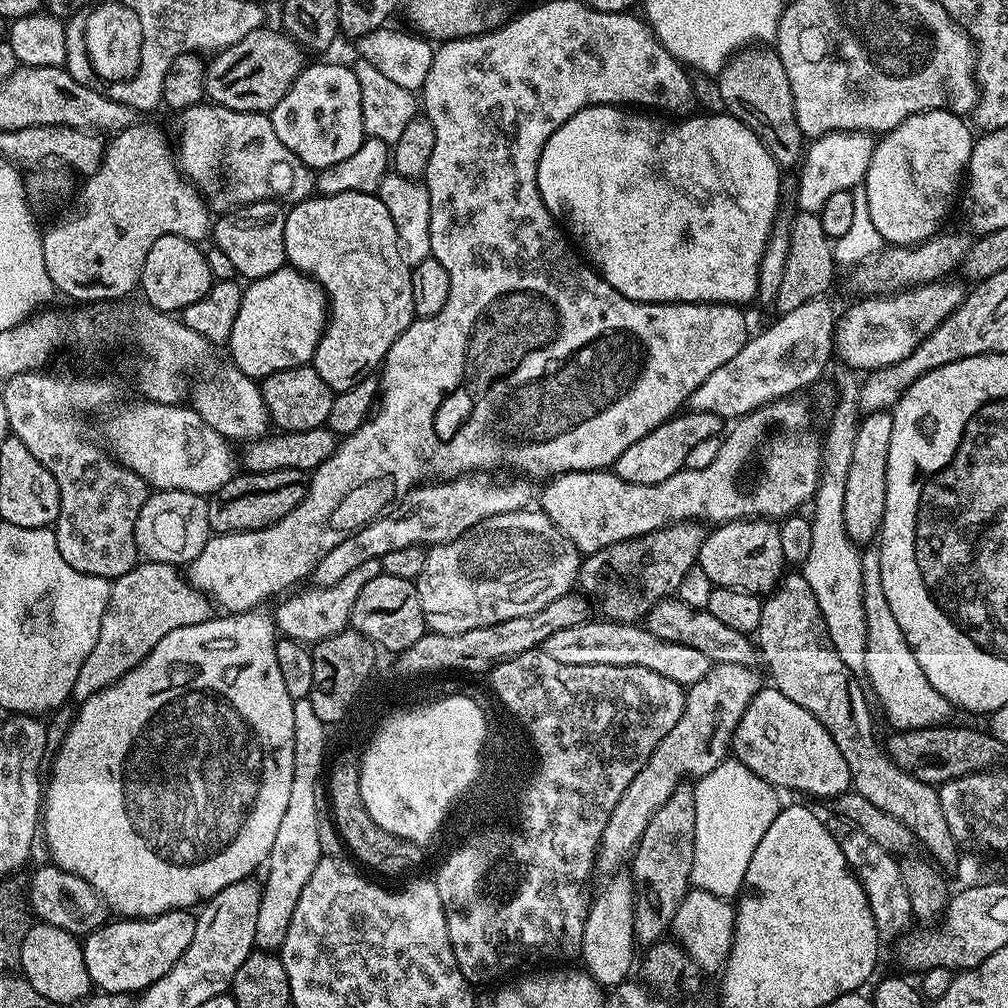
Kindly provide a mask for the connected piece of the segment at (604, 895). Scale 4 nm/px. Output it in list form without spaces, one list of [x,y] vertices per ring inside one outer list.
[[[612,874],[607,877],[608,885],[597,894],[588,905],[588,916],[584,919],[582,930],[582,946],[579,959],[584,960],[583,967],[589,976],[593,976],[596,983],[605,989],[611,990],[618,984],[629,979],[628,971],[633,971],[634,961],[637,959],[638,945],[634,934],[634,894],[632,893],[632,877],[628,874]]]

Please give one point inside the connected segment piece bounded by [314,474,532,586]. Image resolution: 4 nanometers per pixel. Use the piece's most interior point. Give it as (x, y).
(432, 513)

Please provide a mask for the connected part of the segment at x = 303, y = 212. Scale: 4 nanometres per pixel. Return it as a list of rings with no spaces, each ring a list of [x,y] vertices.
[[[347,192],[329,196],[313,194],[306,200],[295,201],[287,209],[284,217],[284,258],[291,267],[311,276],[320,285],[320,290],[326,297],[326,323],[312,355],[310,367],[318,374],[318,378],[322,378],[322,382],[326,382],[326,386],[332,388],[333,393],[345,392],[350,390],[350,386],[358,386],[358,382],[373,375],[383,365],[390,346],[394,346],[394,342],[409,328],[413,320],[417,319],[414,310],[414,289],[410,287],[412,270],[406,262],[402,262],[402,254],[398,254],[398,230],[394,230],[394,218],[390,218],[390,210],[382,206],[379,195],[371,192]]]

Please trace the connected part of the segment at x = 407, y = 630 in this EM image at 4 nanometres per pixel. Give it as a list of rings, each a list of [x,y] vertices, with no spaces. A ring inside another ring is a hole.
[[[383,574],[378,578],[370,578],[370,582],[362,586],[362,591],[354,602],[350,627],[355,632],[361,632],[377,649],[384,651],[385,648],[391,654],[405,652],[410,646],[414,646],[414,642],[418,642],[418,638],[422,638],[426,631],[415,583],[406,578]]]

